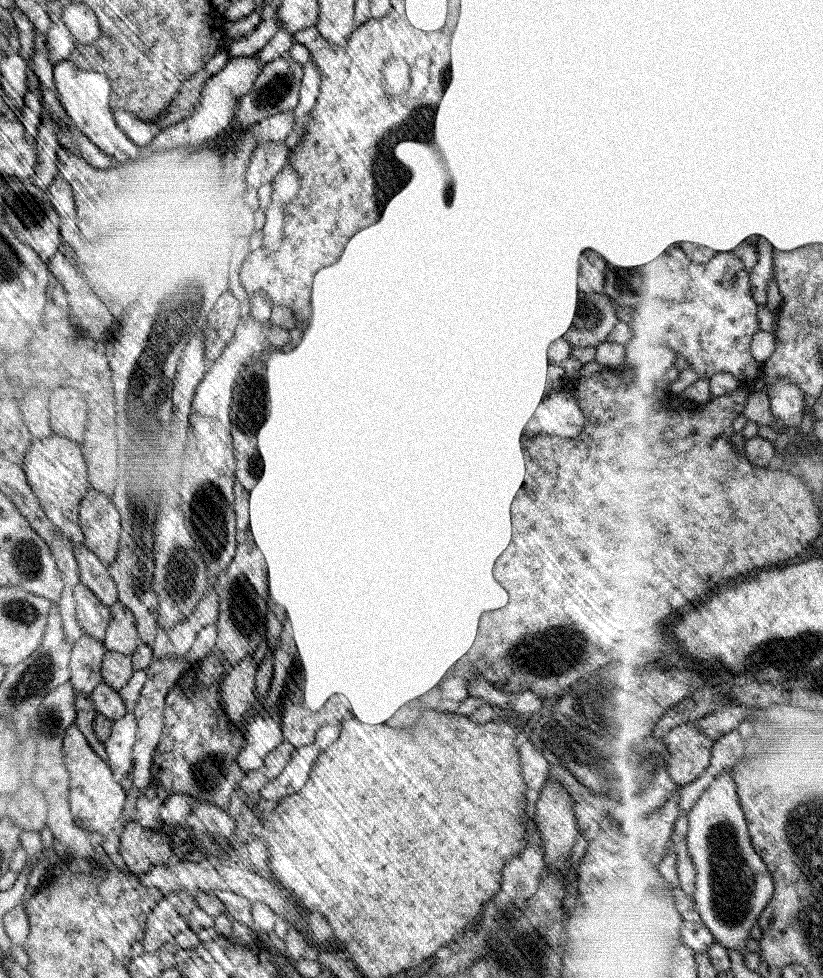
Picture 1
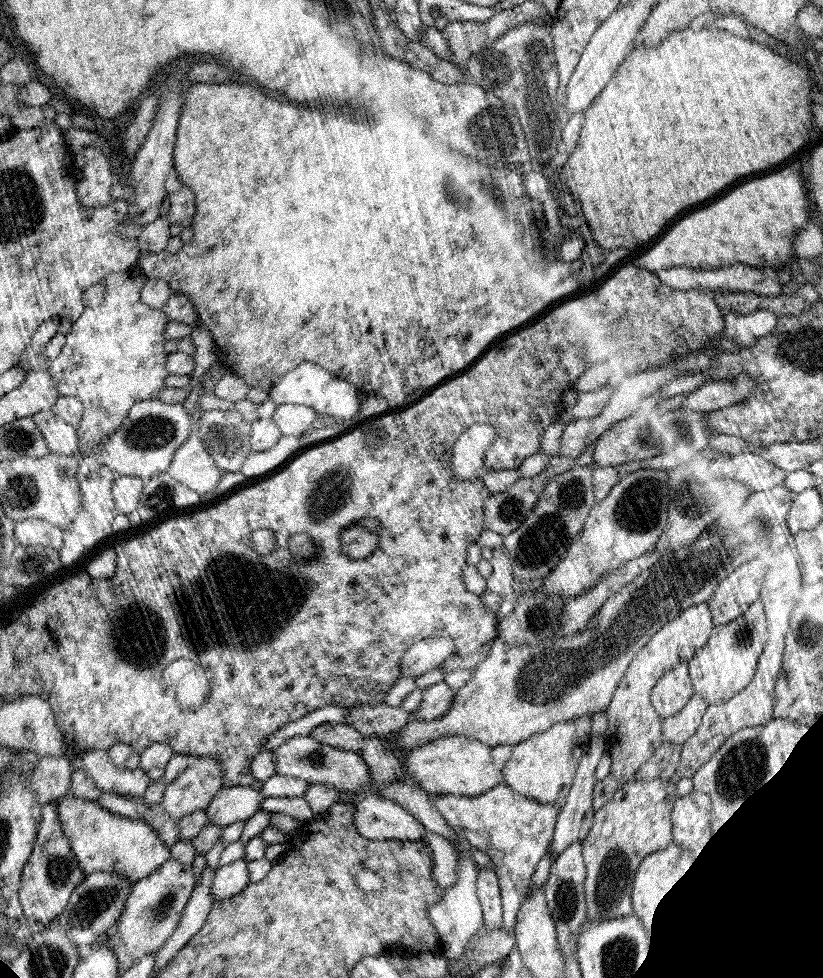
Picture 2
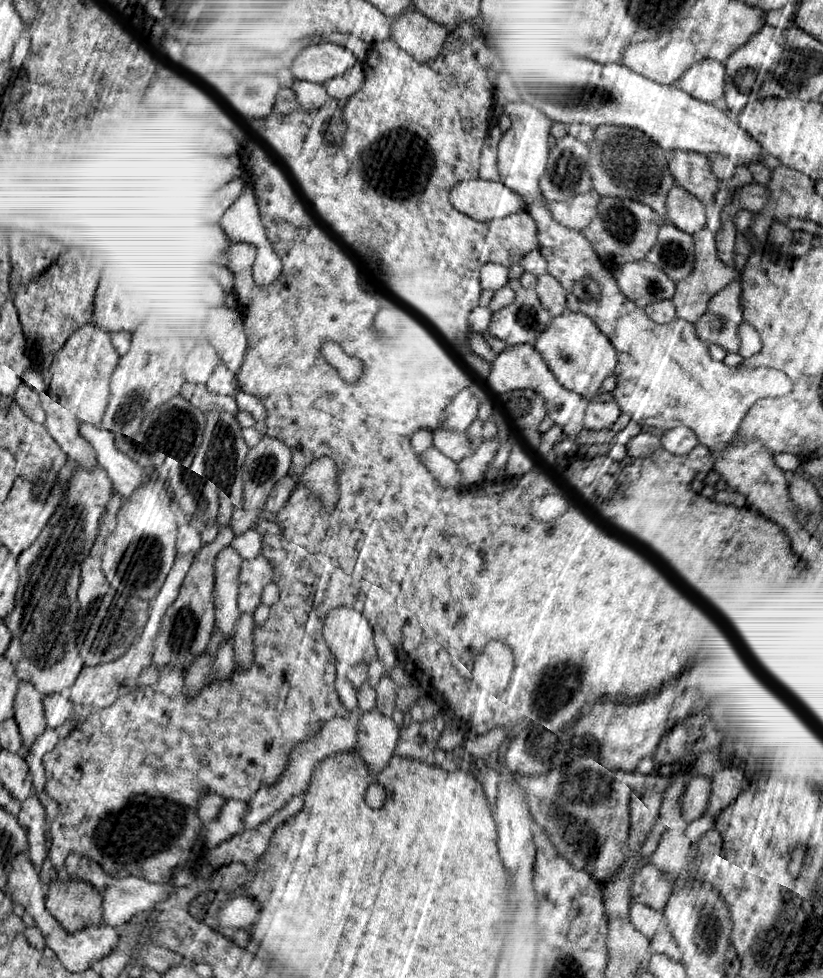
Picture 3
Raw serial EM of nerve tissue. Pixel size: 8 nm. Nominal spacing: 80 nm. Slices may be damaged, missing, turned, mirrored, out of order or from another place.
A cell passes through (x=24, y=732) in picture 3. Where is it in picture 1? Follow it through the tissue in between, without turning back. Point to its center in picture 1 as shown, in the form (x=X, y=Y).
(x=121, y=637)

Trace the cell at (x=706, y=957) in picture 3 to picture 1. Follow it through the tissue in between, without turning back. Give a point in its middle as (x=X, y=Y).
(x=733, y=883)

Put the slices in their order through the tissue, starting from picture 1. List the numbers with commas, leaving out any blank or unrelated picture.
1, 2, 3

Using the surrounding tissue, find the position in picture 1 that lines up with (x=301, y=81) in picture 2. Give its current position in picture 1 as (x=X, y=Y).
(x=751, y=597)

